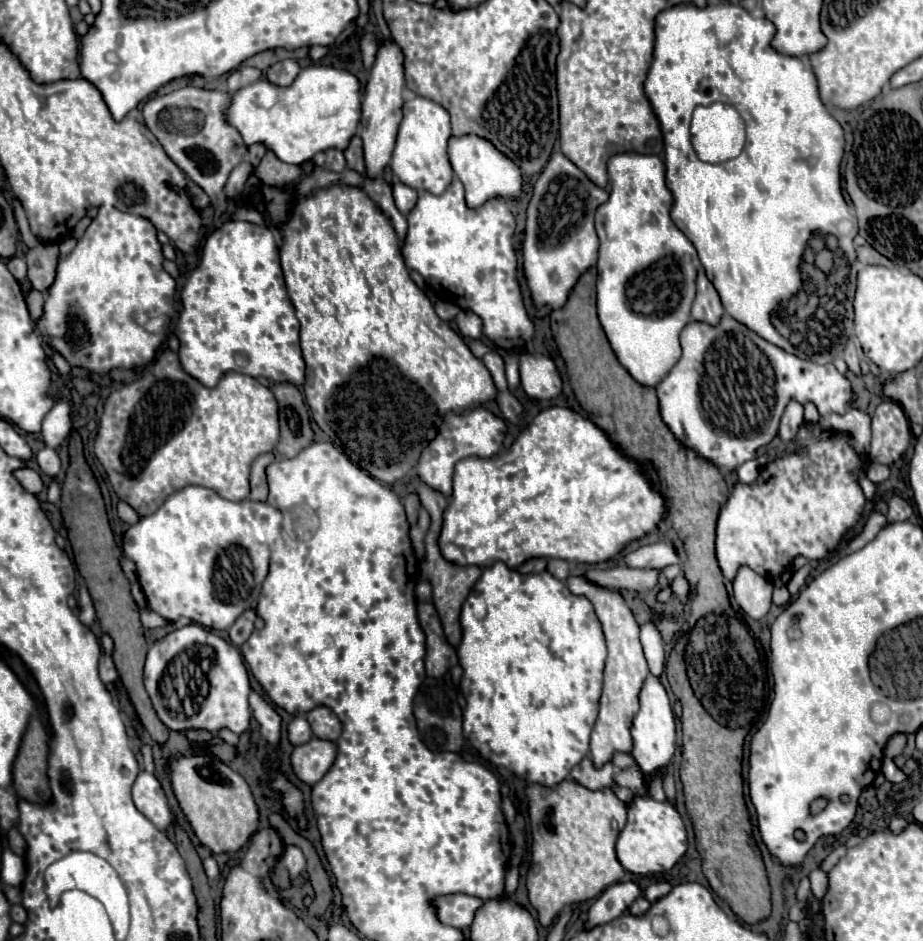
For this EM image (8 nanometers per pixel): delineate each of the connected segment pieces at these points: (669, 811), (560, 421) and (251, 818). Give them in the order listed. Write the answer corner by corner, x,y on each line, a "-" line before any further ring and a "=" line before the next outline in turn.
650,795
636,797
628,805
628,821
620,831
616,841
618,861
630,873
658,873
662,869
672,869
676,861
686,851
686,829
680,813
670,801
656,801
=
550,407
546,411
542,411
540,415
536,415
516,437
516,441
512,443
512,447
506,453
494,455
494,457
468,457
462,459
456,465
456,473
454,473
454,487
452,487
452,499
448,499
448,507
442,513
442,529
438,535
438,547
442,551
442,555
446,555
446,559
450,559
450,563
458,563
458,565
478,565
482,569
492,567
496,561
504,561
508,569
516,569
518,565
522,565
524,561
532,559
532,557
544,557
544,559
564,559
564,561
576,561
576,563
600,563
600,561
608,561
612,559
616,553
620,553
630,541
642,537
648,531
656,531
658,521
666,515
664,509
664,501
662,495
658,491
652,489
650,479
646,477
646,473
642,471
642,467
628,459
624,453
620,453
620,449
606,437
606,433
602,429
598,429
588,417
578,415
572,409
566,407
=
212,755
170,759
170,777
176,799
188,817
196,837
214,853
234,853
256,833
260,813
248,783

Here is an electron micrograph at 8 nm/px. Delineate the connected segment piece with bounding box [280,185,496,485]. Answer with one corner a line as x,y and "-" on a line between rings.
334,185
330,189
322,189
312,197
306,197
306,201
300,201
300,205
294,209
292,219
282,227
282,247
280,247
280,265
284,273
284,283
288,289
288,295
292,299
292,305
296,309
296,317
300,321
300,349
305,365
305,383
303,391
305,402
312,411
312,419
316,425
332,439
332,443
342,449
360,469
370,473
374,479
392,485
394,481
402,479
410,469
418,465
422,449
436,439
442,419
446,413
458,413
464,411
464,407
472,407
478,403
486,403
496,397
496,387
492,383
492,377
484,363
472,355
468,345
462,341
462,337
450,329
448,323
444,323
432,307
432,301
428,295
416,287
416,283
410,279
410,273
404,265
400,243
390,227
384,213
368,199
368,195
358,187
344,187

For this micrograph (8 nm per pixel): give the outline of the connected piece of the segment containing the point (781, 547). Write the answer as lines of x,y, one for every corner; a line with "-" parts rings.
800,427
794,443
800,447
796,455
788,455
780,461
766,465
758,479
750,485
736,485
730,493
726,505
718,517
716,529
715,554
720,569
728,581
734,579
738,567
746,565
770,579
784,573
792,567
792,559
796,555
804,555
806,559
820,561
830,557
848,529
856,525
864,509
864,493
858,487
858,475
864,473
868,461
860,457
846,441
846,437
834,437
832,433
820,433
814,437
814,427

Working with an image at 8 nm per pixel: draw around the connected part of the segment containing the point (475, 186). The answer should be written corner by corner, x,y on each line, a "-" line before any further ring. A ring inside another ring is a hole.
462,135
452,137
448,141
448,157
450,165
456,173
456,177
462,181
466,189
466,205
470,209
482,207
482,203
502,197
502,199
518,199
522,193
522,171
512,161
506,159
488,139
482,139
478,135

